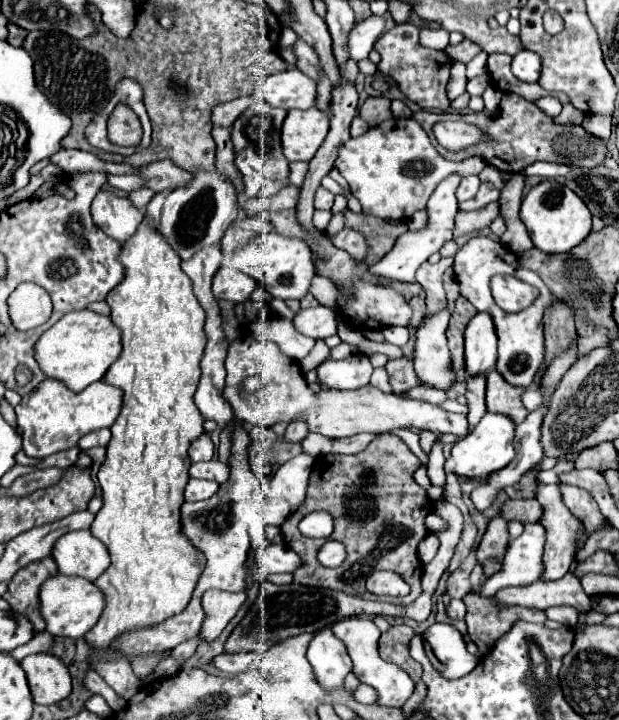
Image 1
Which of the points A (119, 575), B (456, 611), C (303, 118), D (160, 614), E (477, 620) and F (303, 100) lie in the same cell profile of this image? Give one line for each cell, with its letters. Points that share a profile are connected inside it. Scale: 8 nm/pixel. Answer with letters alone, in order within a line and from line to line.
A D
B
C
E
F

